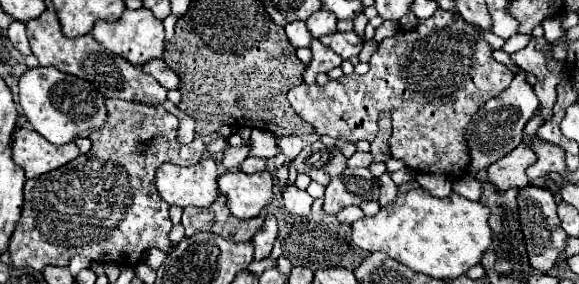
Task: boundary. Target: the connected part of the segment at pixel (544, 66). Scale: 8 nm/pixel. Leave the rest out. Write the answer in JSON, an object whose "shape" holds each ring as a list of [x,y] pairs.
{"shape":[[[530,38],[530,44],[520,52],[510,56],[522,70],[536,74],[538,82],[534,84],[534,92],[540,100],[536,114],[540,114],[542,122],[552,118],[552,106],[556,102],[556,84],[562,80],[562,62],[558,62],[552,54],[552,46],[546,38]]]}

